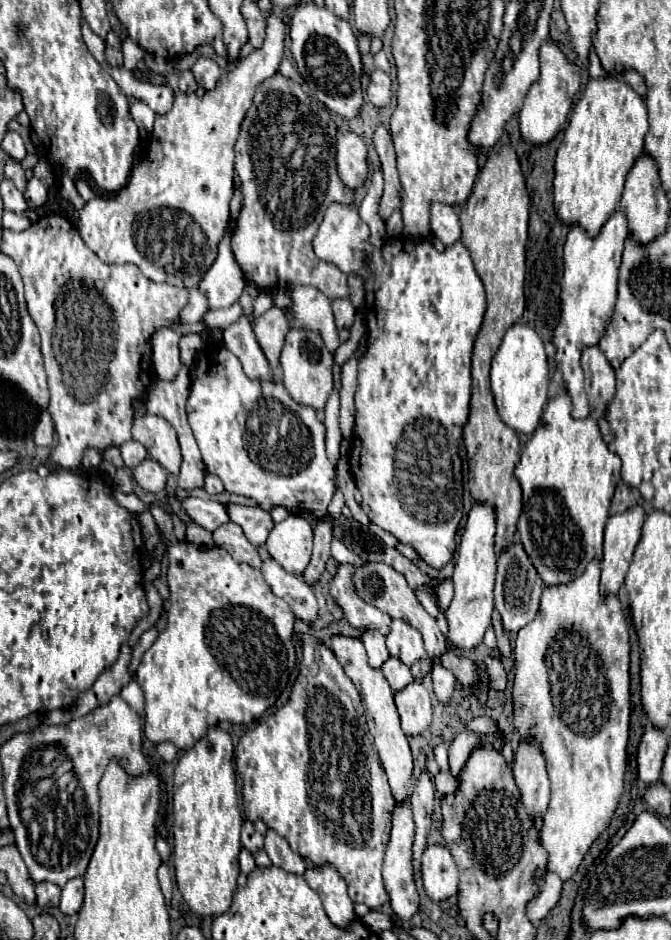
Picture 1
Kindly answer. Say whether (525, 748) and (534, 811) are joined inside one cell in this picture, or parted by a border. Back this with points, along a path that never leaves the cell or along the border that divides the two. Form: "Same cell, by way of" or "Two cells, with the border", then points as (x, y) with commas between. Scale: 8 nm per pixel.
Same cell, by way of (532, 784)

